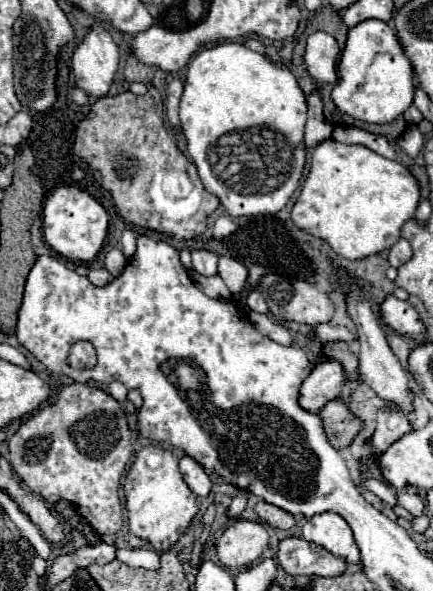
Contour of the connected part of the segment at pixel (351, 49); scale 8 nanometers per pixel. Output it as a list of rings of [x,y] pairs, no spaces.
[[[364,20],[348,30],[346,48],[338,64],[338,82],[332,86],[336,108],[356,120],[386,124],[400,116],[414,98],[414,74],[394,30],[382,20]]]

